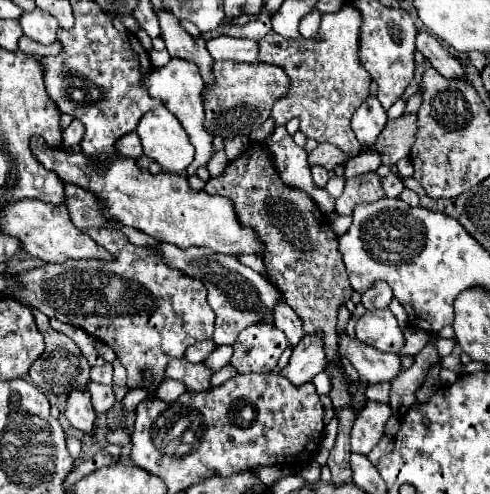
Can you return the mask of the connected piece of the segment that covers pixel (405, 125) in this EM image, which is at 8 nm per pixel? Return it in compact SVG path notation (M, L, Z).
M416 114L400 116L392 122L386 122L382 134L378 136L378 142L374 142L374 146L362 146L362 150L376 150L382 158L382 164L394 166L400 158L408 156L410 146L414 144L414 124Z

